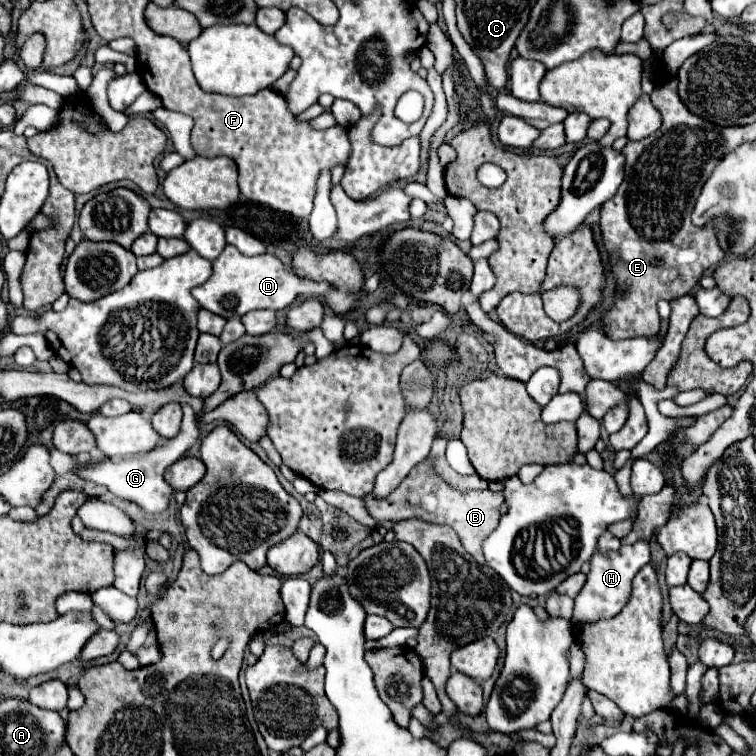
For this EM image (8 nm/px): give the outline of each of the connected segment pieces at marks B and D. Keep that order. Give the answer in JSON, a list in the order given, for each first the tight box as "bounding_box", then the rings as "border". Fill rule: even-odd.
[{"bounding_box":[364,457,504,555],"border":[[[426,457],[422,463],[416,465],[416,469],[412,469],[408,473],[408,477],[400,483],[400,487],[396,487],[396,491],[392,491],[388,497],[378,499],[372,493],[364,497],[364,505],[366,511],[378,519],[378,521],[404,521],[404,519],[412,519],[412,517],[420,517],[428,523],[446,523],[450,525],[464,549],[470,555],[482,555],[482,541],[498,527],[498,519],[500,519],[500,503],[504,501],[502,491],[494,493],[490,489],[486,491],[458,491],[454,487],[448,487],[448,483],[436,475],[434,471],[434,463],[430,457]]]},{"bounding_box":[192,245,328,319],"border":[[[226,245],[226,249],[214,261],[212,277],[206,283],[194,287],[192,295],[202,309],[208,309],[224,319],[232,319],[242,317],[244,313],[254,309],[286,309],[300,295],[324,295],[326,291],[328,283],[312,283],[308,279],[298,279],[274,255],[266,253],[258,257],[246,257],[240,251],[236,251],[236,247]]]}]

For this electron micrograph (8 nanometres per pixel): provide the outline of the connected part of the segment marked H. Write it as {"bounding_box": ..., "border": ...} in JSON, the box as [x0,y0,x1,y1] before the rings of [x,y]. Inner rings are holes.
{"bounding_box":[572,539,650,623],"border":[[[646,539],[636,541],[634,545],[622,545],[618,551],[600,553],[596,551],[590,559],[590,571],[586,575],[586,583],[582,591],[578,593],[572,623],[586,623],[586,621],[598,621],[598,619],[612,619],[616,617],[624,605],[630,601],[632,595],[632,579],[636,573],[650,563],[650,547]]]}

